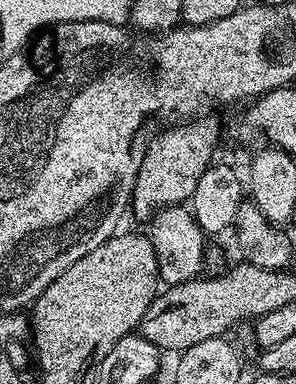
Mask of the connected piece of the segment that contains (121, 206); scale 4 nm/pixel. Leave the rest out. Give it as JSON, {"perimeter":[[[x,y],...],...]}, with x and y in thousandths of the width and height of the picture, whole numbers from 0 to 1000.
{"perimeter":[[[466,326],[466,331],[459,331],[459,336],[453,336],[453,346],[446,346],[446,357],[439,357],[439,378],[432,378],[432,414],[439,414],[439,419],[446,419],[446,430],[453,430],[453,435],[466,435],[466,438],[470,438],[470,440],[453,440],[453,451],[446,451],[446,456],[439,456],[439,461],[432,461],[432,456],[412,456],[412,461],[405,461],[405,466],[392,466],[392,471],[378,471],[378,477],[372,477],[372,482],[365,482],[365,487],[351,487],[351,492],[345,492],[345,497],[338,497],[338,503],[324,503],[324,508],[318,508],[318,513],[311,513],[311,518],[304,518],[304,523],[291,523],[291,529],[284,529],[284,534],[277,534],[277,539],[270,539],[270,544],[257,544],[257,549],[250,549],[250,555],[243,555],[243,560],[230,560],[230,565],[216,565],[216,570],[182,570],[182,591],[149,591],[149,596],[135,596],[135,622],[142,622],[142,638],[135,638],[135,648],[142,648],[142,654],[149,654],[149,648],[182,648],[182,664],[189,664],[189,669],[162,669],[162,674],[169,674],[169,680],[182,680],[182,685],[223,685],[223,695],[236,695],[236,693],[240,693],[240,690],[247,690],[247,688],[250,688],[250,685],[264,685],[264,674],[277,674],[277,664],[291,664],[291,661],[294,661],[294,659],[301,659],[301,656],[304,656],[304,654],[318,654],[318,643],[331,643],[331,641],[334,641],[334,638],[341,638],[341,635],[345,635],[345,633],[358,633],[358,622],[372,622],[372,620],[375,620],[375,617],[389,617],[389,615],[392,615],[392,609],[395,609],[395,604],[399,604],[399,599],[402,599],[402,596],[405,596],[405,594],[409,594],[409,586],[405,586],[405,563],[412,563],[412,560],[416,560],[416,555],[419,555],[419,544],[422,544],[422,555],[426,555],[426,547],[429,547],[429,544],[432,544],[432,542],[436,542],[436,534],[439,534],[439,526],[443,526],[443,518],[446,518],[446,500],[449,500],[449,497],[453,497],[453,477],[456,477],[456,474],[459,474],[459,469],[463,469],[463,466],[466,466],[466,445],[470,445],[470,443],[473,443],[473,438],[476,438],[476,435],[480,435],[480,414],[483,414],[483,411],[486,411],[486,396],[493,396],[493,393],[497,393],[497,388],[500,388],[500,372],[503,372],[503,365],[507,365],[507,362],[480,362],[480,346],[473,346],[473,333],[480,333],[480,331],[476,331],[476,326]]]}

